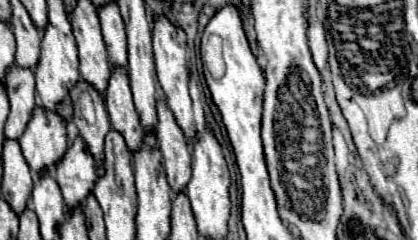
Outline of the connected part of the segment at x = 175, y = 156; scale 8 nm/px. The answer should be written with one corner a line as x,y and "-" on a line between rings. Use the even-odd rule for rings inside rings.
157,99
157,143
163,155
163,167
167,173
167,181
173,189
173,193
179,193
185,189
189,183
189,173
191,173
191,153
189,153
189,143
185,141
185,135
181,133
181,127
177,125
173,113
169,113
169,105
165,99

